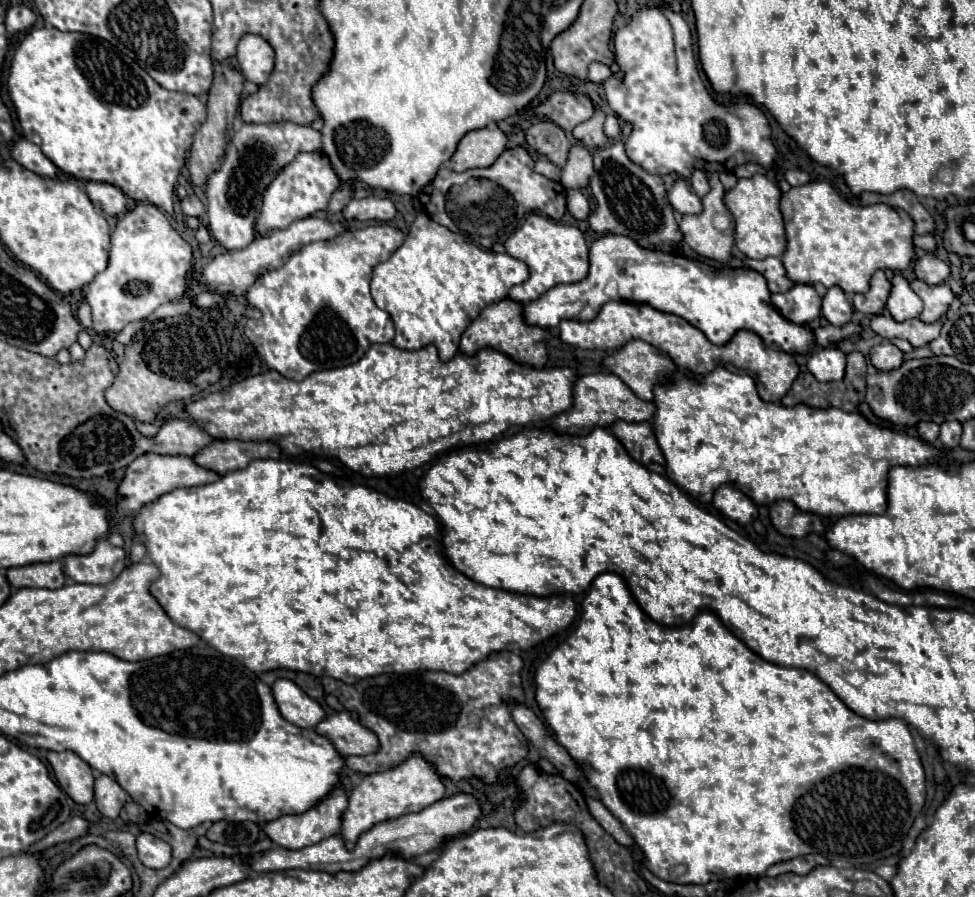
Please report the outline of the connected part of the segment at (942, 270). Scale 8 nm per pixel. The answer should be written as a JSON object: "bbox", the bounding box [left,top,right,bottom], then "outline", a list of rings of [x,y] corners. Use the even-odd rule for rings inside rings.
{"bbox":[914,252,950,284],"outline":[[[926,252],[914,262],[914,274],[918,280],[924,280],[926,284],[940,284],[950,276],[950,268],[946,262],[936,258],[936,254]]]}

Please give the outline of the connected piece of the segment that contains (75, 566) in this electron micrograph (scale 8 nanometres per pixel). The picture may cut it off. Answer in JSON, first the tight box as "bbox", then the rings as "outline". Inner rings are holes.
{"bbox":[64,538,126,584],"outline":[[[100,538],[94,552],[88,556],[68,556],[64,572],[74,582],[82,584],[108,584],[126,568],[126,550],[112,546],[106,538]]]}

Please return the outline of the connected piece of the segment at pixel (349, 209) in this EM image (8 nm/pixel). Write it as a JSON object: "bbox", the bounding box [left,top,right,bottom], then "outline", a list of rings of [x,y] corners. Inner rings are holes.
{"bbox":[342,196,396,222],"outline":[[[368,196],[362,200],[350,200],[346,208],[342,210],[346,220],[378,220],[378,222],[388,222],[396,216],[396,208],[388,198],[378,198],[378,196]]]}

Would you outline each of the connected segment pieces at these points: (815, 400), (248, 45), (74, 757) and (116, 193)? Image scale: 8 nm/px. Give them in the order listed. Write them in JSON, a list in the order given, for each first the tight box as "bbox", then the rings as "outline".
[{"bbox":[782,372,858,412],"outline":[[[800,372],[788,390],[788,394],[782,398],[784,406],[794,404],[808,404],[814,408],[846,408],[848,412],[858,410],[858,396],[848,390],[844,380],[838,382],[818,382],[810,372]]]},{"bbox":[236,34,274,84],"outline":[[[244,34],[238,42],[236,52],[240,70],[244,72],[246,80],[254,84],[264,84],[274,68],[274,50],[272,46],[258,34]]]},{"bbox":[48,750,94,804],"outline":[[[72,750],[48,752],[48,762],[60,788],[64,788],[64,792],[76,804],[90,804],[94,800],[92,768],[78,754],[74,754]]]},{"bbox":[84,182,126,216],"outline":[[[86,182],[84,186],[90,202],[100,208],[104,214],[118,216],[126,210],[126,196],[120,192],[120,188],[106,184],[106,182]]]}]

